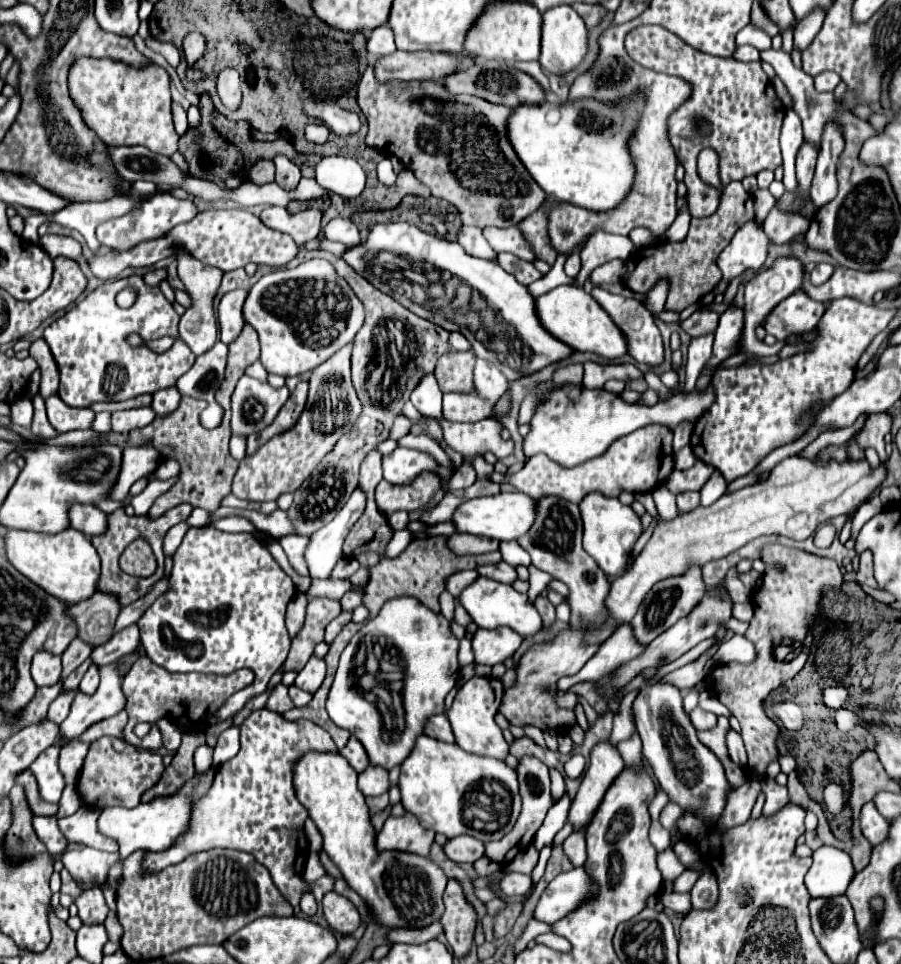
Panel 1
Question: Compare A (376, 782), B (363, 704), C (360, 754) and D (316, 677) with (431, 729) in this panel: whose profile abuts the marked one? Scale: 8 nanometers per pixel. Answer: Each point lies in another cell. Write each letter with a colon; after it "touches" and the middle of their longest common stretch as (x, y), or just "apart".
A: apart
B: touches (429, 719)
C: apart
D: apart

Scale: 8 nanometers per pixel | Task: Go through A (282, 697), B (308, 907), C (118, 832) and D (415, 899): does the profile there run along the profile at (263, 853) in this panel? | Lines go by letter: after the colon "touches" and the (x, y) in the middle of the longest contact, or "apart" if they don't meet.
A: touches (275, 709)
B: touches (302, 894)
C: touches (190, 818)
D: touches (293, 777)

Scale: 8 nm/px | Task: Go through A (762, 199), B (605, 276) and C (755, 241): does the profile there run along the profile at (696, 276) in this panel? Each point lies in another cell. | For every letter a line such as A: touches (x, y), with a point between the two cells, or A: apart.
A: touches (753, 206)
B: touches (626, 270)
C: touches (726, 246)

